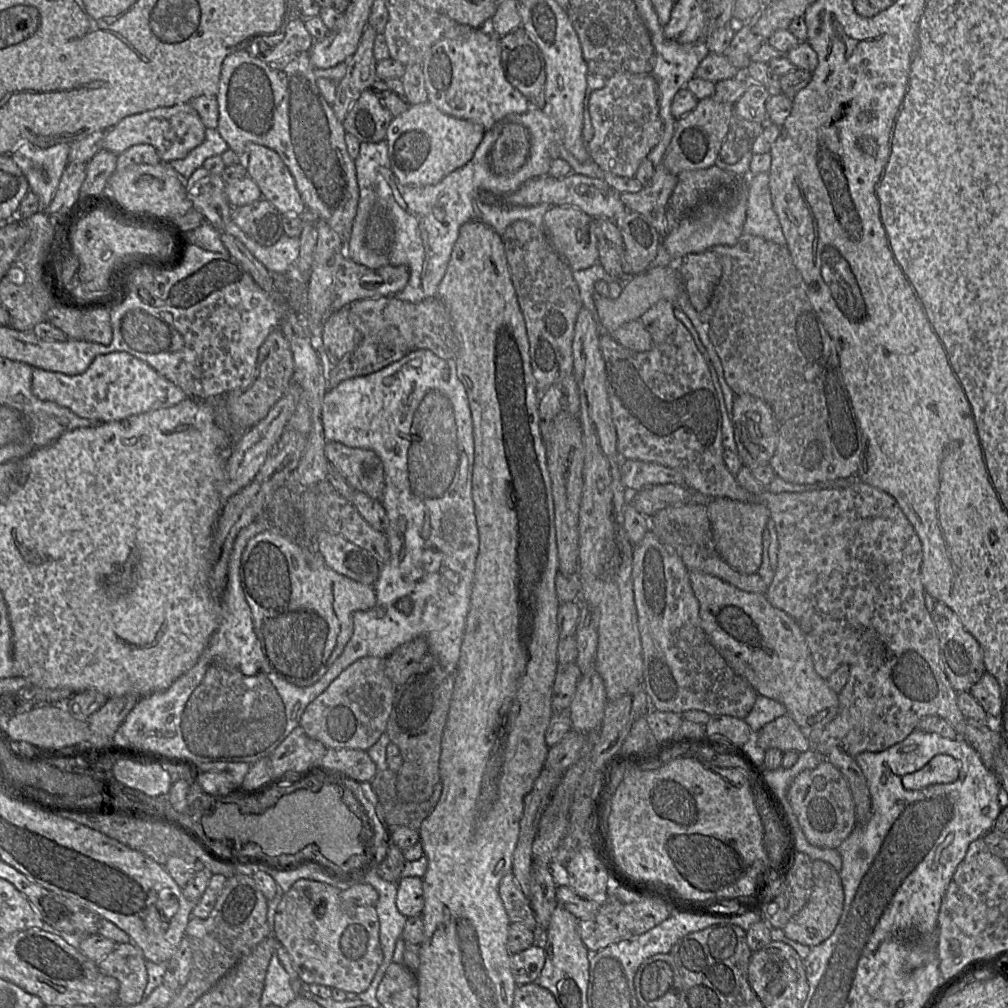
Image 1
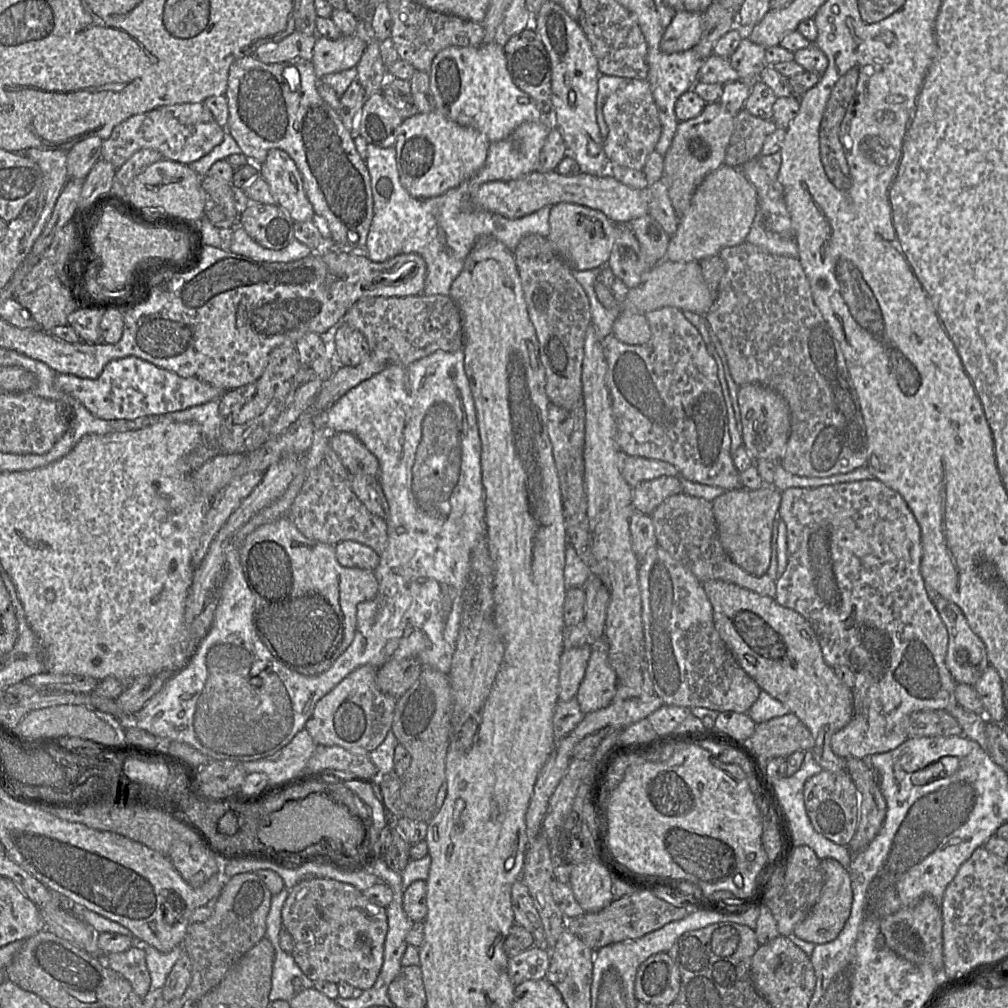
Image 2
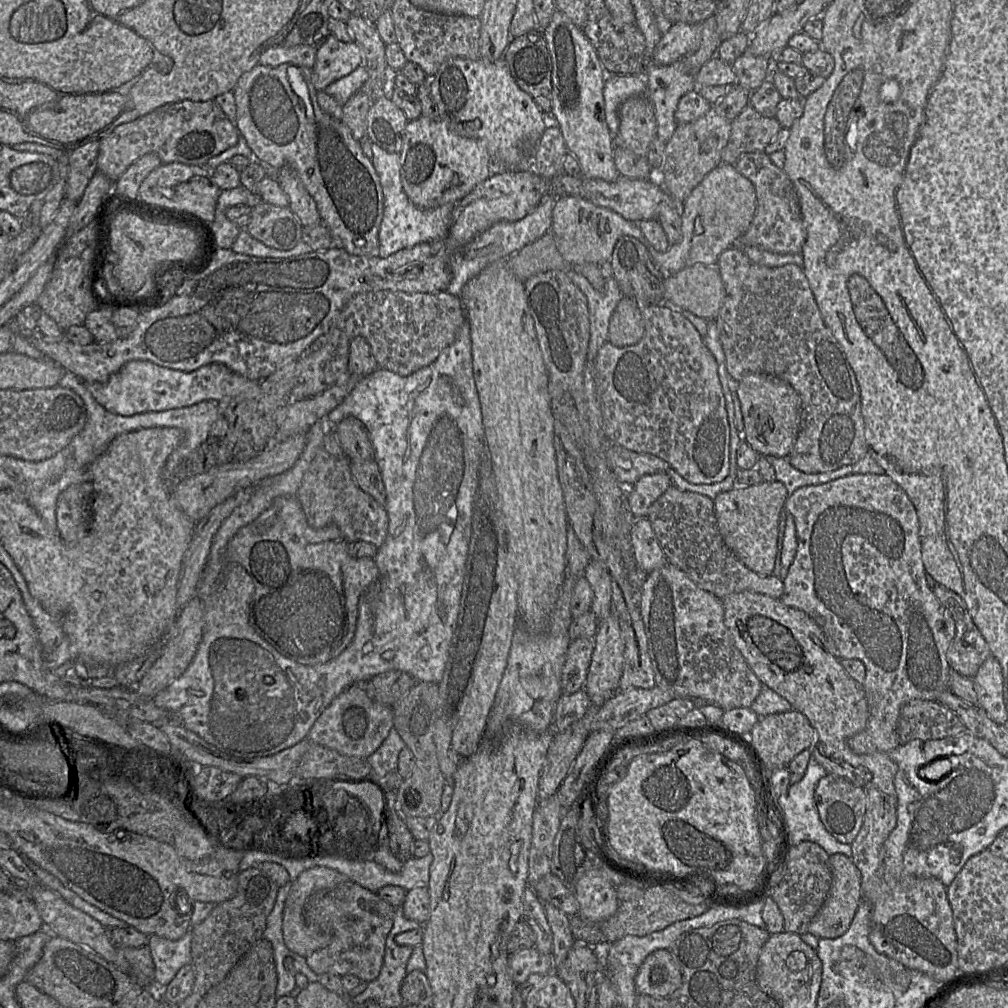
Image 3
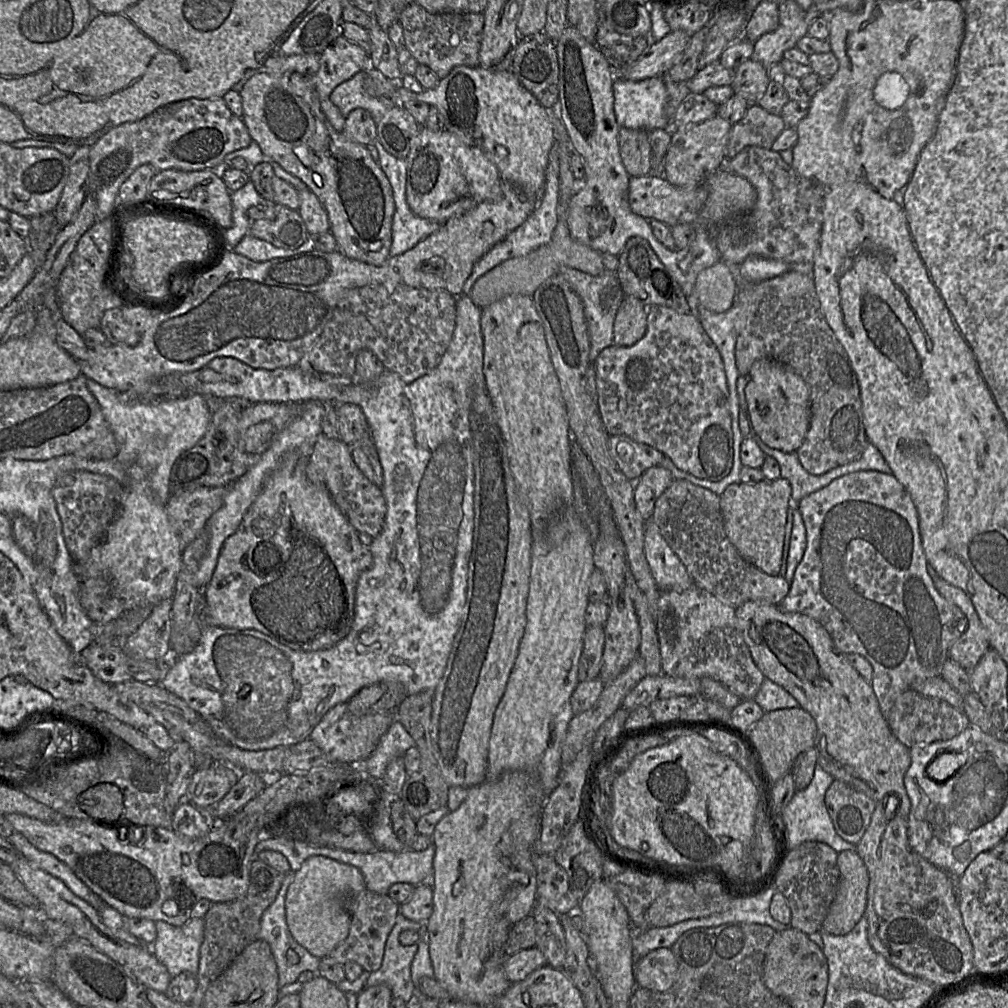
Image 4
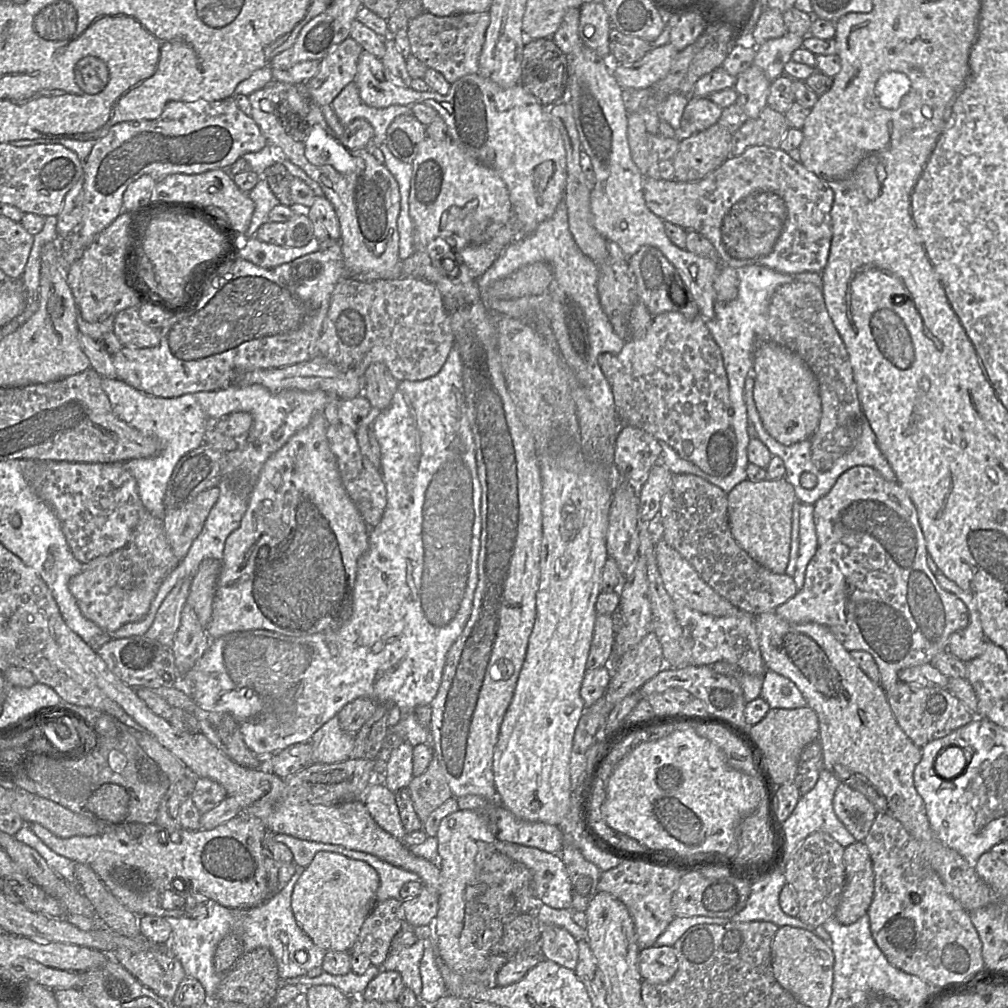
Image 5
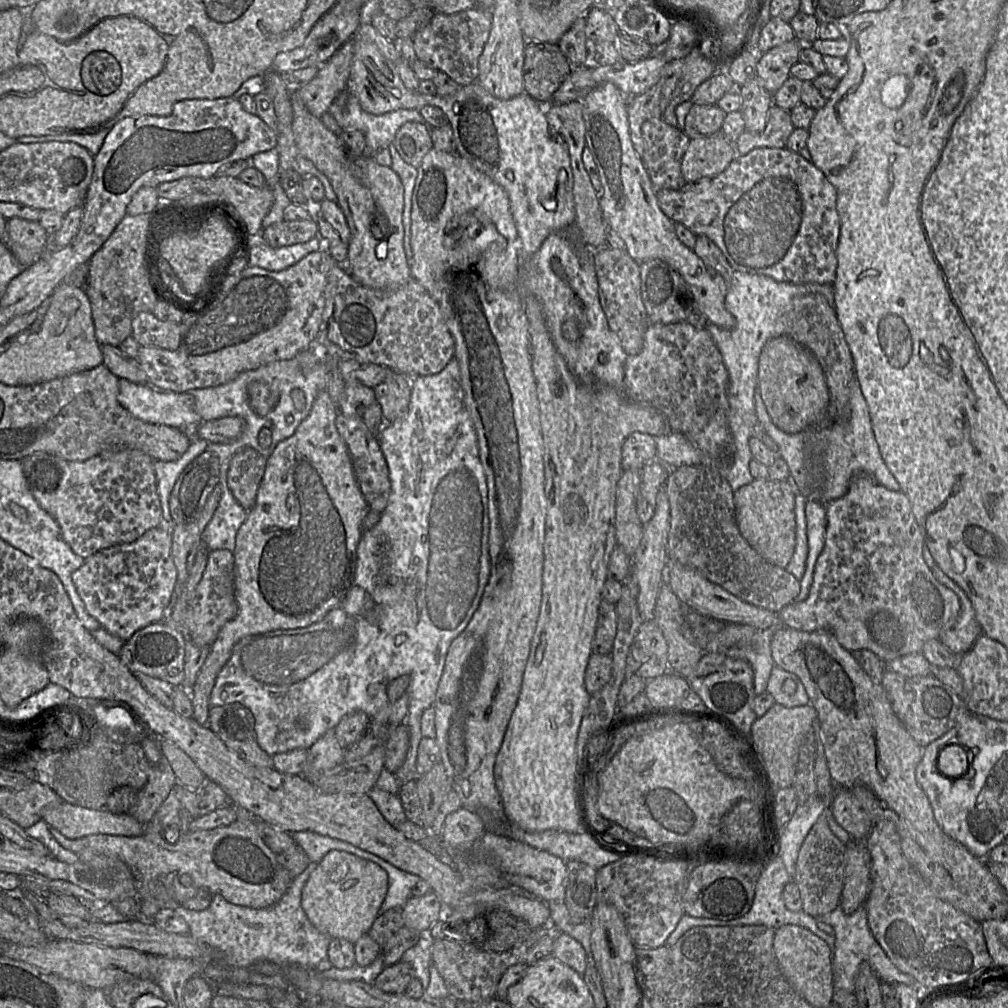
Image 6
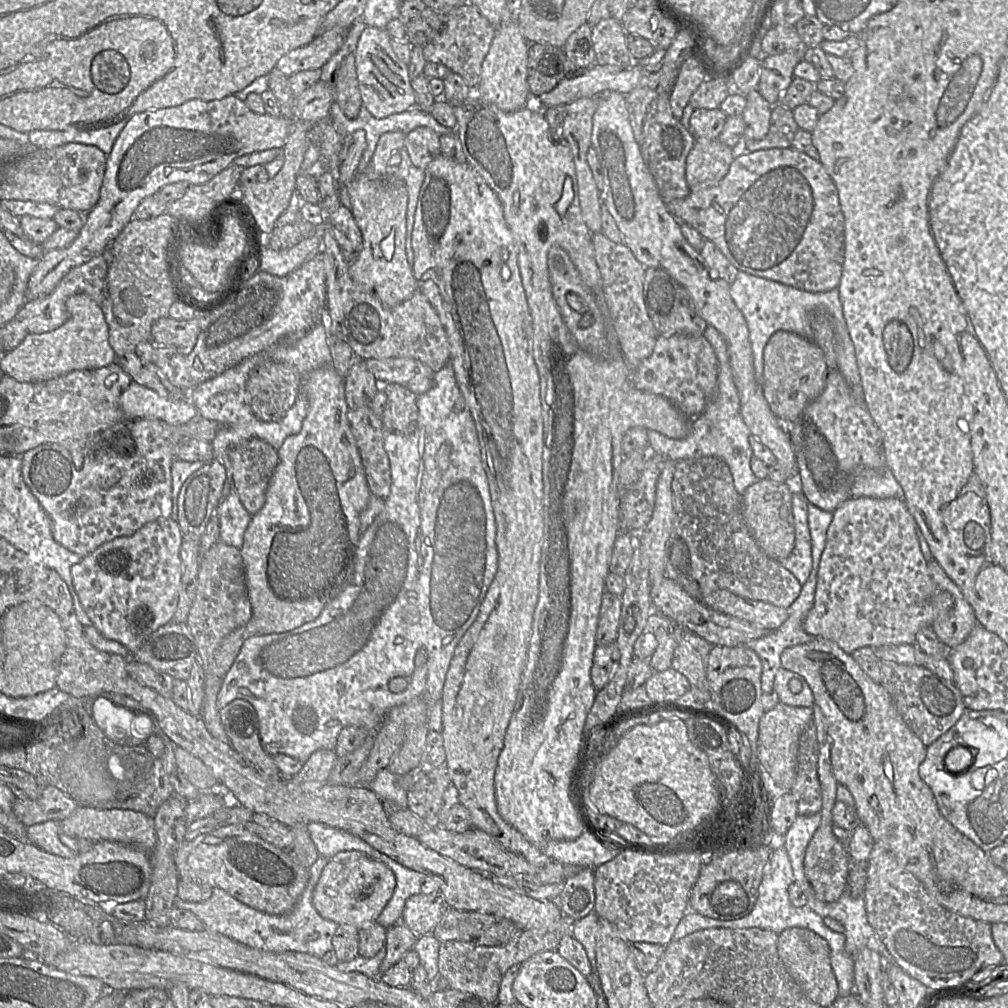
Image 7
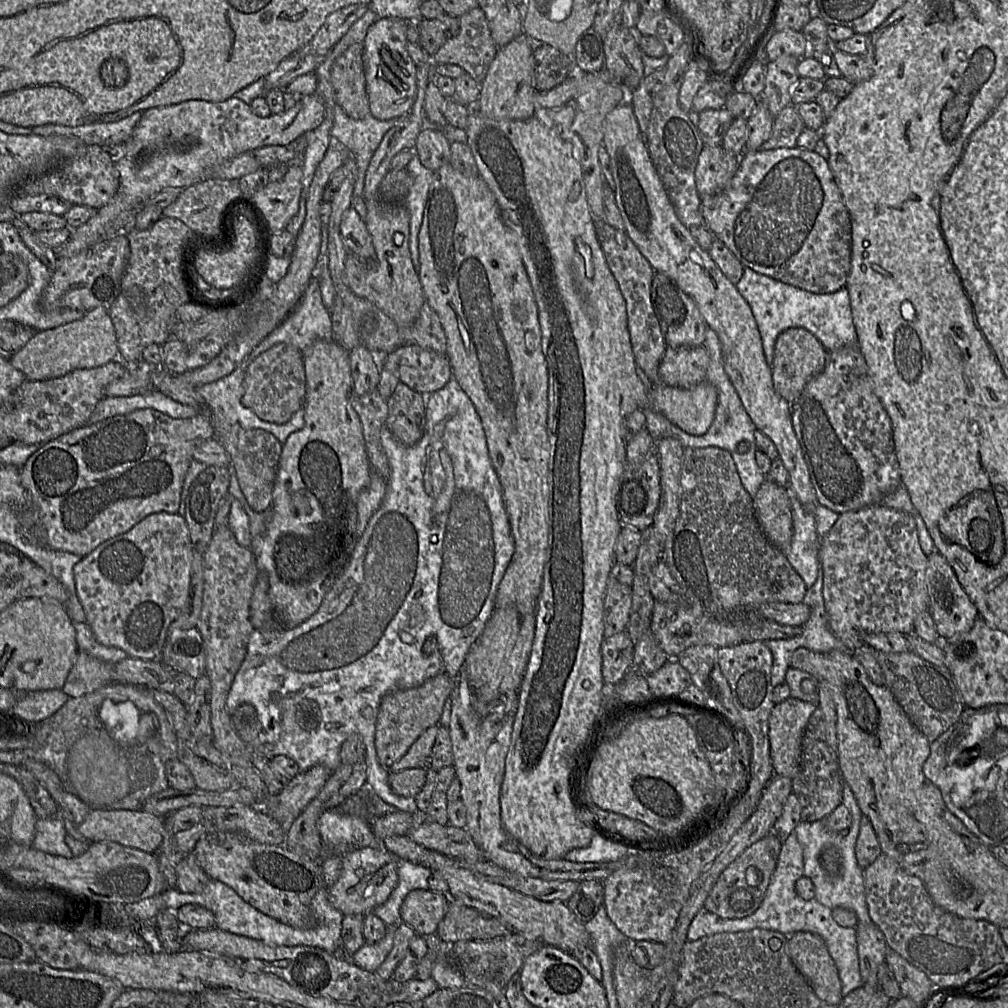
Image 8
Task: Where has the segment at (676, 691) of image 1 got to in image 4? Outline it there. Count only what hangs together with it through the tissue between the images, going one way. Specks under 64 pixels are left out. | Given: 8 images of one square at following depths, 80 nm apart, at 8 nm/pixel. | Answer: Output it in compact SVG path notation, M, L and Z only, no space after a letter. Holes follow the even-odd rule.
M694 585L680 592L661 591L654 620L663 674L679 678L711 677L723 684L741 700L754 699L765 677L755 665L743 639L734 607L725 604L713 594Z

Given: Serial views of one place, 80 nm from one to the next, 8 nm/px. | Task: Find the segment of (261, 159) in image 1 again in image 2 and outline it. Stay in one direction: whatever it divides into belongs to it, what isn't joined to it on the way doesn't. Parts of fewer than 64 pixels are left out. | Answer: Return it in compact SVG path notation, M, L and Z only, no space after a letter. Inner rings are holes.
M270 149L265 161L258 167L259 175L268 183L276 204L283 208L295 222L311 221L315 212L304 191L301 174L290 156L283 150Z

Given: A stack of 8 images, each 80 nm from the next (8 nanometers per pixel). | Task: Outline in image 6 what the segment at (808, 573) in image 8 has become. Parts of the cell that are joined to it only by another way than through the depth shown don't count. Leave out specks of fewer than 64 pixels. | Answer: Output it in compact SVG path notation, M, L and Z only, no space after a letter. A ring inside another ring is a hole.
M796 493L794 500L795 513L795 549L790 561L785 567L786 571L800 580L805 572L806 558L808 554L807 530L805 520L805 504L807 498Z

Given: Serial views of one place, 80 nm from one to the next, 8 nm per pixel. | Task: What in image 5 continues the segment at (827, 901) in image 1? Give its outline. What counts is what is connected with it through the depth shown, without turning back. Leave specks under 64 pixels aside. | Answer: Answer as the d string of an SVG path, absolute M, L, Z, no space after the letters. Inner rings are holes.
M863 841L844 849L845 886L834 913L843 925L851 925L868 912L874 895L874 872L869 851Z

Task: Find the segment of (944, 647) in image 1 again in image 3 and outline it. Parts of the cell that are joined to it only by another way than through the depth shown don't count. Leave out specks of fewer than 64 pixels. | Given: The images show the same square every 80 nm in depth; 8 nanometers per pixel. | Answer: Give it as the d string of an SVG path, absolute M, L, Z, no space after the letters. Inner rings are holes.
M927 573L926 580L955 622L955 636L946 652L948 664L962 676L973 678L991 655L987 642L974 623L962 597L937 584Z

